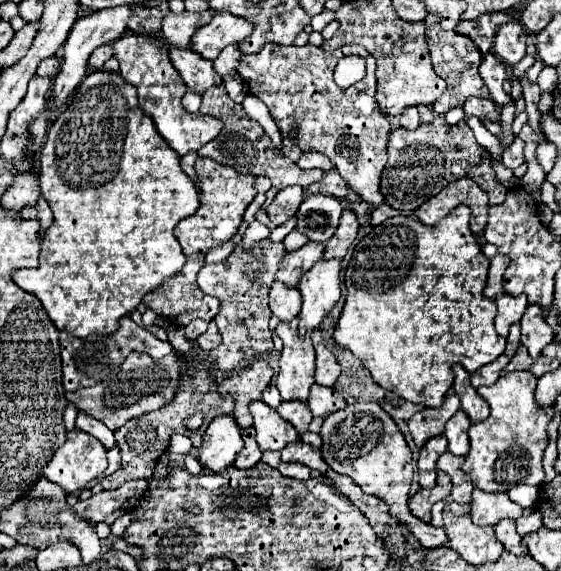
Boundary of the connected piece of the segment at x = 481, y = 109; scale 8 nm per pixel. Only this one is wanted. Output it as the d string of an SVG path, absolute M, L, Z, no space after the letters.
M469 98L464 104L464 112L466 116L476 116L480 119L489 118L494 122L498 122L499 119L496 104L492 100L488 100L488 98Z

